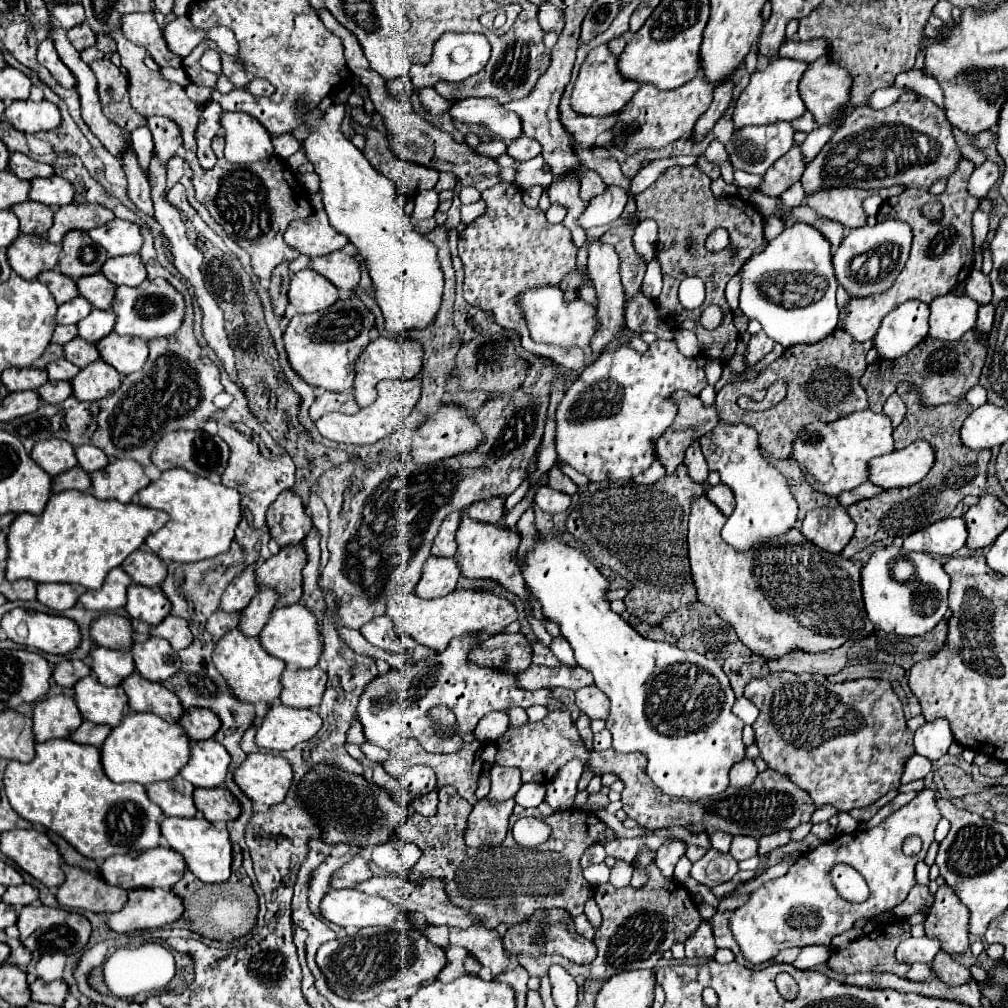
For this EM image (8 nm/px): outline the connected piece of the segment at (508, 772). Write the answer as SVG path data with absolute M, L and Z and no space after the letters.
M494 765L490 771L492 777L492 789L488 793L488 801L492 805L502 803L506 799L512 799L516 795L516 791L520 789L522 781L520 781L520 771L516 771L516 767L500 767Z

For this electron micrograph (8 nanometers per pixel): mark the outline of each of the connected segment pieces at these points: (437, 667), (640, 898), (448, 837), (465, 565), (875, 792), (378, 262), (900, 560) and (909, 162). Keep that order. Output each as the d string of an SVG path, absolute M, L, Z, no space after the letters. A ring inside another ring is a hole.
M454 639L448 645L448 651L440 655L434 653L420 665L406 665L404 671L388 671L386 675L376 677L358 703L358 719L364 727L366 739L386 751L392 751L404 739L416 739L428 753L452 753L462 745L462 737L472 733L486 713L508 711L512 703L522 709L530 705L546 707L550 703L550 689L520 691L514 675L504 675L500 671L492 673L490 669L468 663L468 651L476 647L476 643L480 643L480 639ZM440 703L448 705L456 715L456 727L446 739L436 727L432 727L430 717L430 709Z
M652 865L652 871L648 871L650 881L646 887L642 889L634 889L634 887L624 887L624 889L616 889L610 883L604 883L600 887L596 887L596 903L604 913L608 913L606 909L624 909L624 917L606 917L602 921L602 927L596 931L594 939L596 939L596 947L598 947L598 957L594 959L594 963L590 965L572 965L568 959L560 957L560 955L518 955L518 963L530 973L530 975L546 975L548 967L558 963L562 965L566 971L570 971L572 975L584 975L584 977L592 977L598 981L606 981L616 973L622 971L632 971L632 969L654 969L658 965L658 961L662 959L664 951L668 951L676 943L684 943L700 925L702 917L696 911L696 905L692 903L690 893L682 887L676 887L672 881L664 879L660 875L660 869L656 865Z
M444 785L440 789L440 803L434 817L422 817L412 807L408 807L408 811L410 817L396 835L402 841L418 845L422 851L420 861L412 867L412 879L444 881L448 899L456 903L456 907L472 911L472 915L484 919L482 925L492 929L500 923L524 923L524 919L532 917L540 909L564 909L572 917L580 915L586 901L594 897L594 887L590 887L582 877L580 857L586 847L602 843L602 839L606 843L618 839L618 835L594 813L570 809L556 811L546 817L546 823L552 827L552 835L536 849L520 847L510 833L498 847L472 849L466 847L462 839L472 805L466 803L466 799L460 797L452 785Z
M467 507L461 512L461 521L458 527L458 533L456 533L456 543L458 543L458 553L456 553L456 559L458 559L458 569L462 573L462 577L466 579L492 579L492 581L498 581L506 591L514 593L522 605L524 605L524 613L532 625L532 631L538 639L544 639L544 643L550 643L552 641L552 635L546 631L544 623L540 619L534 619L534 613L532 613L532 605L530 605L530 599L528 599L528 593L526 593L526 587L524 587L524 579L516 567L516 561L512 557L512 553L518 549L520 545L520 535L518 533L512 533L508 529L500 529L496 525L488 525L488 523L476 523L472 521L467 514Z
M778 671L764 679L752 679L744 689L744 697L760 709L758 719L752 725L760 757L770 769L778 769L782 775L790 777L792 783L804 789L816 807L834 805L840 811L852 811L856 807L868 807L890 789L900 787L904 765L908 755L914 755L914 747L912 733L908 731L906 717L902 713L902 703L890 682L864 678L832 685L818 673L796 675L790 671Z
M330 107L326 113L318 109L304 115L312 133L302 141L310 163L320 175L322 203L330 225L348 237L348 241L364 257L370 279L374 283L374 297L384 315L384 329L400 335L410 329L426 329L434 323L444 289L444 273L438 263L438 253L424 235L414 229L412 219L398 207L394 183L384 179L364 159L340 131L346 107Z
M892 545L880 547L862 567L860 583L868 619L884 633L904 637L924 635L944 619L948 609L950 577L942 563L928 553L908 553L898 547L892 549Z
M904 93L894 105L882 111L854 107L806 167L802 185L806 193L820 187L882 189L904 185L928 189L936 179L952 175L958 159L960 151L944 111L918 93Z

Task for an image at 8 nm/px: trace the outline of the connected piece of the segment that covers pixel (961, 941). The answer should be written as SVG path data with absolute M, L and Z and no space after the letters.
M948 885L940 887L936 893L936 901L930 907L930 915L924 921L926 937L940 941L940 951L946 951L950 955L964 953L968 943L968 911L952 895L952 889Z

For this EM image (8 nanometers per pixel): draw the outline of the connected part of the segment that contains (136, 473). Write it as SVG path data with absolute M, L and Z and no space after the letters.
M116 459L114 463L108 463L104 469L90 473L90 481L96 499L116 499L120 503L132 501L134 495L150 483L140 463L132 459Z

